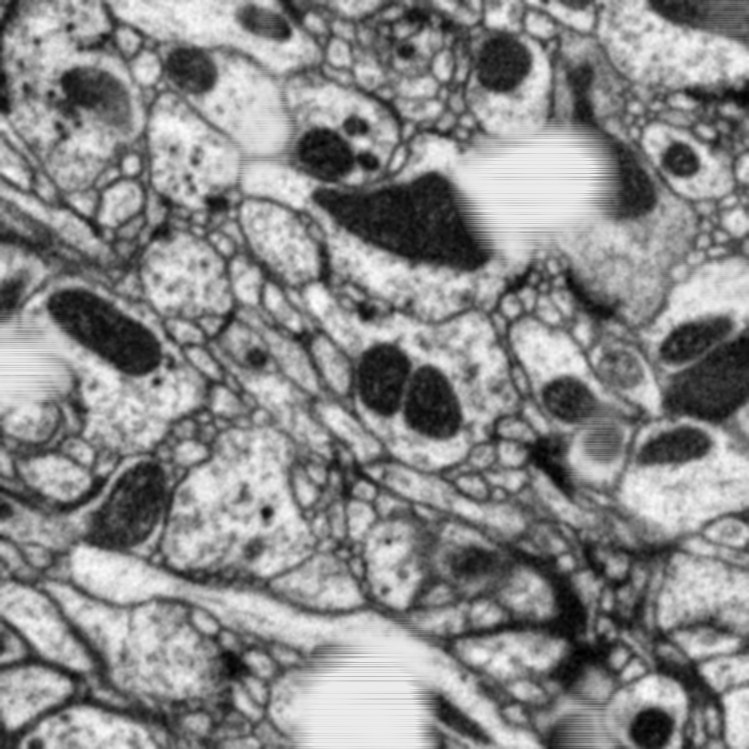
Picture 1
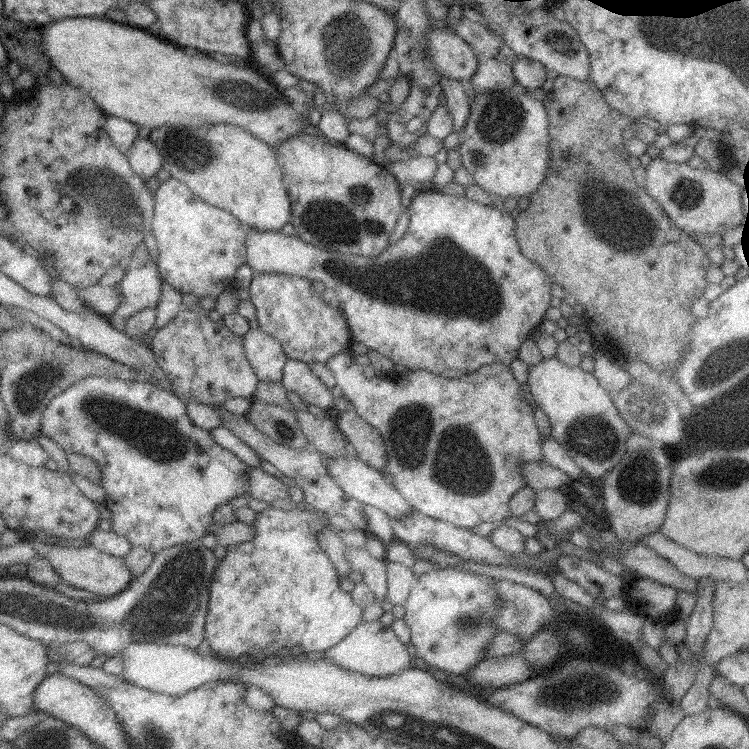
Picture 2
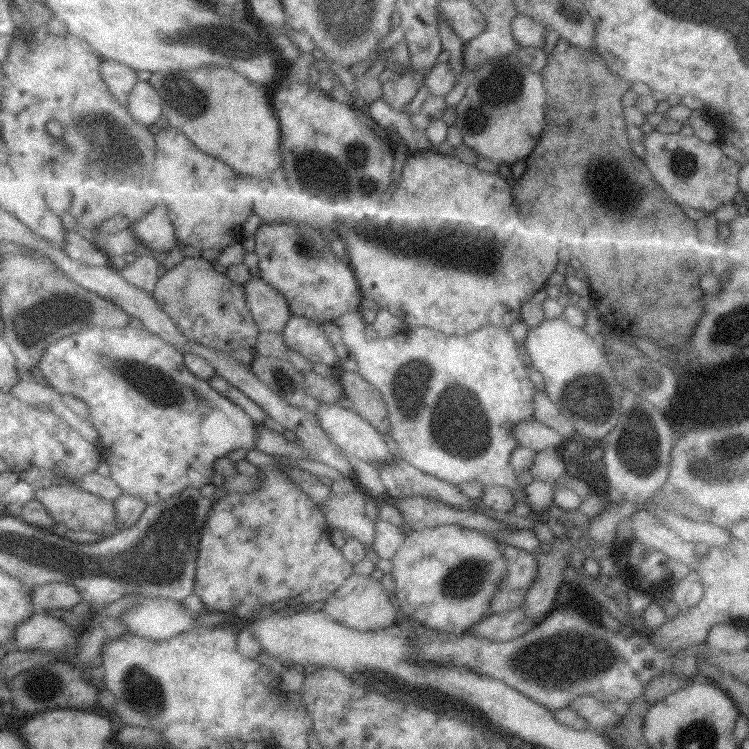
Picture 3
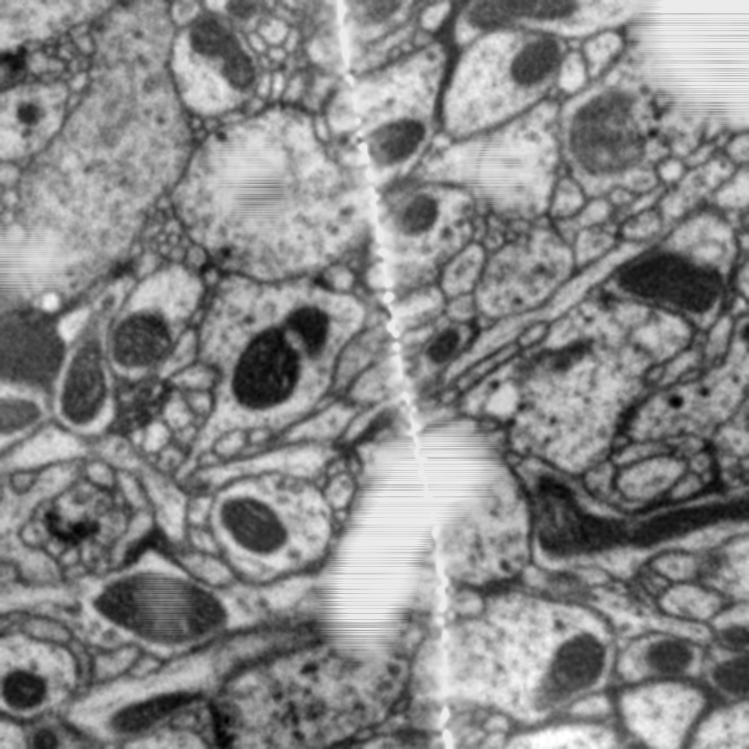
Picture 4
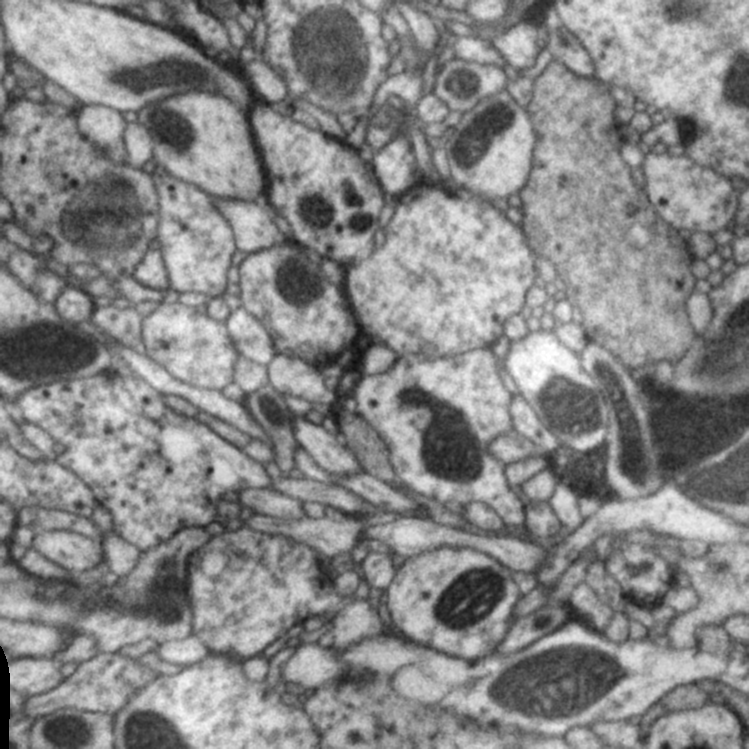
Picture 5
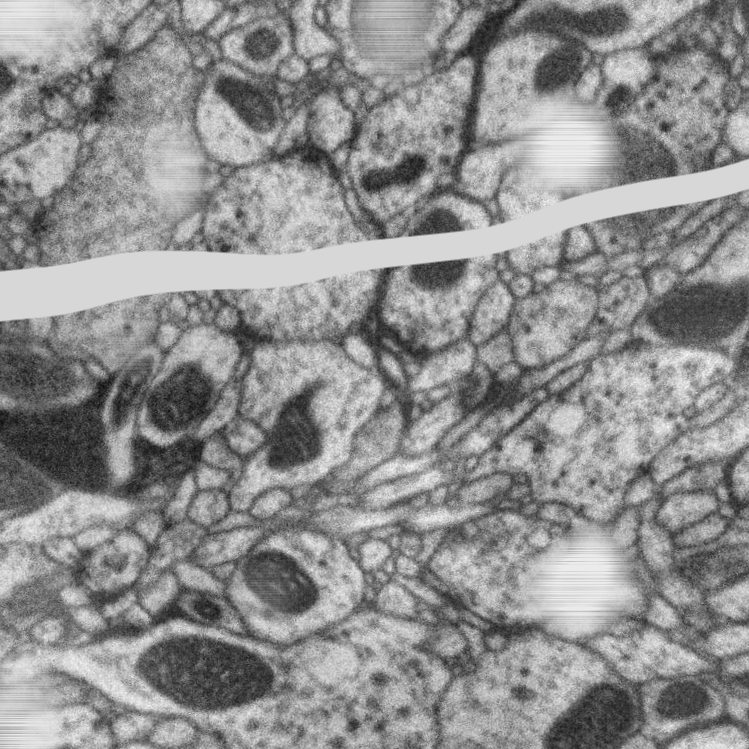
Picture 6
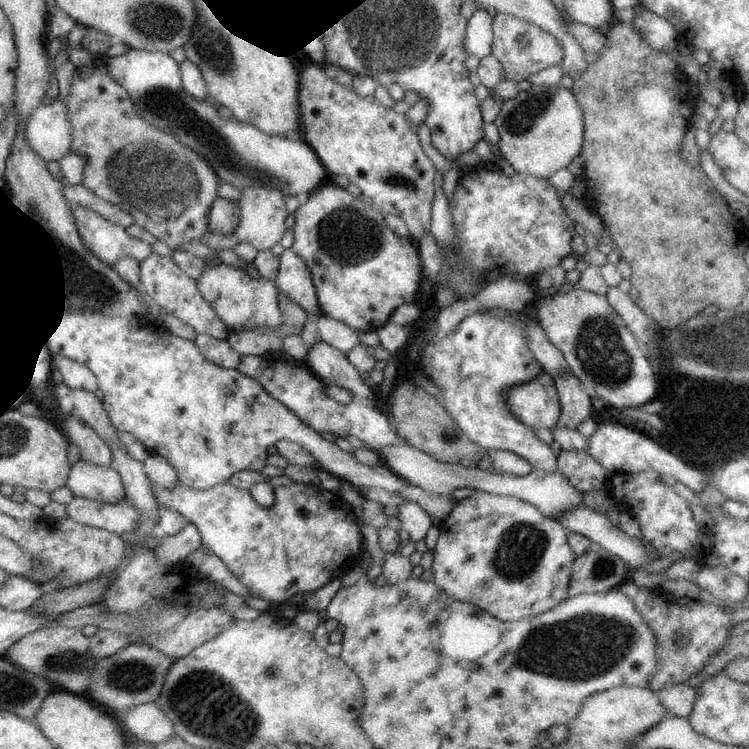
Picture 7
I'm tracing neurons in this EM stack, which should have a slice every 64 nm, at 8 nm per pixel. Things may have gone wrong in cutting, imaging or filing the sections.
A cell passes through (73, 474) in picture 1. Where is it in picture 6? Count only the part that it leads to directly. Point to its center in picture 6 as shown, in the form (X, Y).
(683, 509)

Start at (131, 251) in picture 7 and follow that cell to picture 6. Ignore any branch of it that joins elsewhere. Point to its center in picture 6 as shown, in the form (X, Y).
(688, 253)

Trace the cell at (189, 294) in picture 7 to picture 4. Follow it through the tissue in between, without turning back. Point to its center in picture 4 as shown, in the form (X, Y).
(587, 247)

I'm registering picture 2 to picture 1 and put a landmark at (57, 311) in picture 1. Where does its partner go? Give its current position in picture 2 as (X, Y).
(79, 408)

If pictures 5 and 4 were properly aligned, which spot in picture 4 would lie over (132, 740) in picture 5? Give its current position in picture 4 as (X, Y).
(593, 668)

